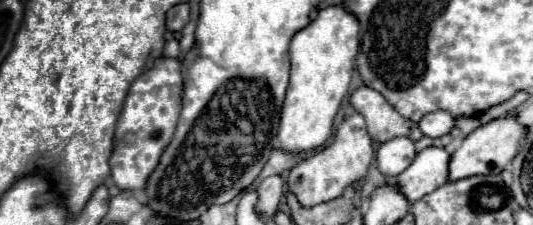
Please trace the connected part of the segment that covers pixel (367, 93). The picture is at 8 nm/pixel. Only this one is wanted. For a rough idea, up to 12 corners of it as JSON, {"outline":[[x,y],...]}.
{"outline":[[357,88],[351,104],[377,142],[419,140],[417,122],[403,118],[379,92]]}

